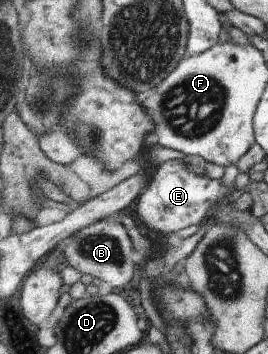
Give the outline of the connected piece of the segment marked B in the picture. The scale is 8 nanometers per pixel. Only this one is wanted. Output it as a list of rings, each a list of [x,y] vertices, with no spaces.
[[[102,219],[87,227],[82,227],[82,230],[68,237],[63,243],[65,244],[63,256],[67,259],[68,265],[79,270],[84,277],[100,278],[102,281],[108,282],[113,288],[119,287],[119,289],[132,280],[134,261],[130,260],[129,255],[134,254],[135,245],[129,235],[127,223],[110,222],[110,220]]]

